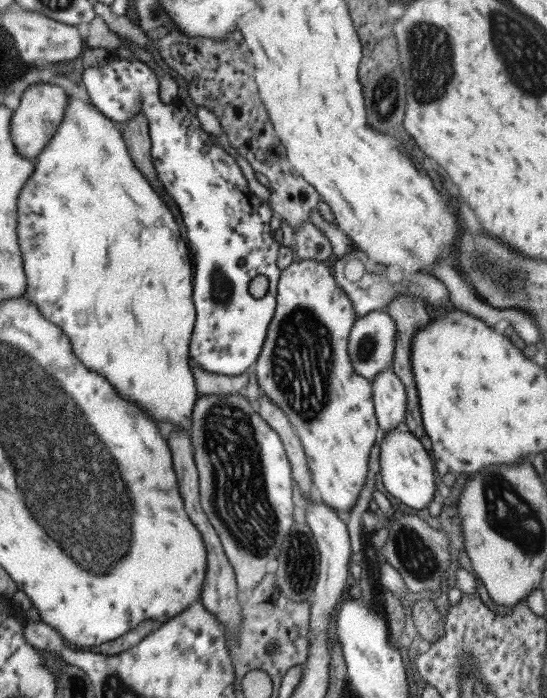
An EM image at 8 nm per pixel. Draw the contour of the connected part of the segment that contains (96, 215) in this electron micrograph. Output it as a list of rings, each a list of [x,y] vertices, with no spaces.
[[[68,95],[68,110],[64,114],[61,125],[35,159],[32,178],[26,182],[17,200],[17,235],[28,290],[28,294],[25,295],[37,304],[38,310],[48,322],[52,322],[64,331],[72,345],[73,353],[87,369],[103,374],[125,399],[140,405],[157,423],[166,420],[177,429],[188,430],[190,416],[200,394],[196,390],[195,378],[191,371],[192,360],[189,355],[189,344],[196,316],[193,301],[193,261],[186,236],[181,233],[181,226],[168,205],[159,194],[156,194],[134,164],[118,124],[81,99]]]

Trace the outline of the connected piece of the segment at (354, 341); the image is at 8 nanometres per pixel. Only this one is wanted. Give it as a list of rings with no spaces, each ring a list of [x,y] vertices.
[[[382,310],[358,316],[353,324],[347,351],[353,369],[371,381],[393,363],[396,324]]]

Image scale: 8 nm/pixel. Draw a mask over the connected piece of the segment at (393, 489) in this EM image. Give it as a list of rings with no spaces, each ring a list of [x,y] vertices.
[[[400,425],[378,438],[380,444],[380,472],[378,478],[384,488],[404,504],[422,510],[428,508],[434,498],[434,468],[432,455],[423,444],[406,428]]]

